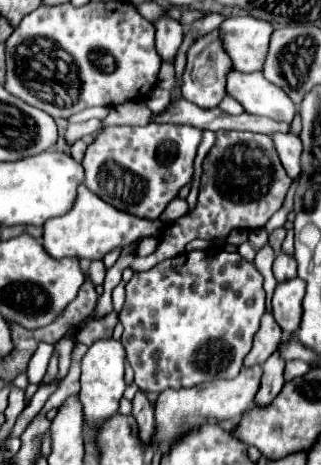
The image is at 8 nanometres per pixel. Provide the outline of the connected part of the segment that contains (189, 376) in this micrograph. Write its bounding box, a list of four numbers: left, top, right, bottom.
[119,249,265,393]

